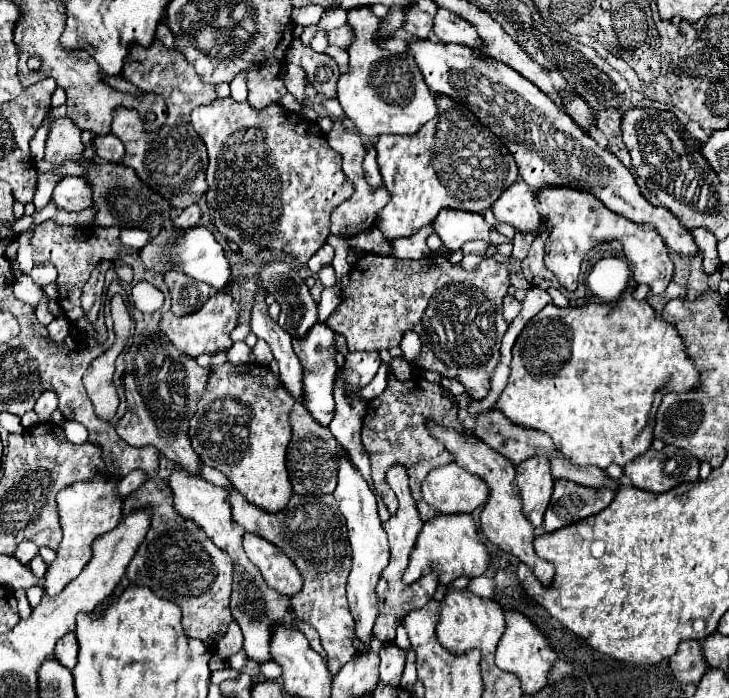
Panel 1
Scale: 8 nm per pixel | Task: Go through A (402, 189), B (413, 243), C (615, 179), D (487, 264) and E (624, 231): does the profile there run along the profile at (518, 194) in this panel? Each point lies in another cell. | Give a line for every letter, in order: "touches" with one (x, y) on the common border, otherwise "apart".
A: touches (502, 193)
B: apart
C: touches (526, 184)
D: apart
E: touches (536, 209)

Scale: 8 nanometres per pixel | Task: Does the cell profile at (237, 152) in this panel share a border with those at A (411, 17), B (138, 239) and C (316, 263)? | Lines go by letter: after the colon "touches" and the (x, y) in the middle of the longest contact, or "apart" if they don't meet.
A: apart
B: apart
C: touches (314, 254)

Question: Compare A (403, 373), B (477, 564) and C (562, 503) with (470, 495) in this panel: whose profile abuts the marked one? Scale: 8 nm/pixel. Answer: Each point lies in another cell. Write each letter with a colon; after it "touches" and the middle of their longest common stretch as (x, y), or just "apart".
A: apart
B: touches (454, 513)
C: apart

